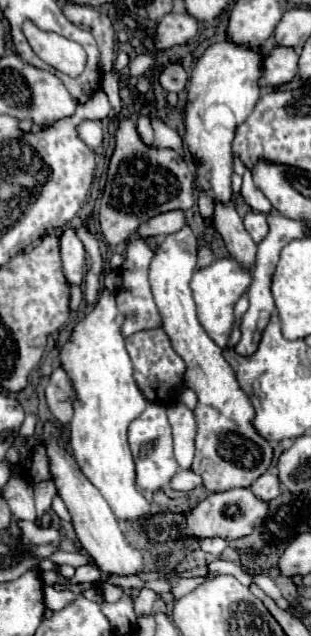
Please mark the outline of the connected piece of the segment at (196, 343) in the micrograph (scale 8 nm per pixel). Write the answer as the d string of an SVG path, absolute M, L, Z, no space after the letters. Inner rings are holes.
M183 225L177 233L167 235L157 247L153 261L149 265L149 283L155 297L155 303L159 307L163 329L173 341L173 349L183 357L187 371L185 371L185 385L193 389L199 397L197 409L195 409L195 421L197 421L197 437L195 437L195 459L193 459L193 471L203 477L203 485L209 491L229 491L235 487L249 487L257 477L261 477L273 457L271 445L255 431L253 427L253 405L241 393L241 387L237 385L237 379L233 377L233 369L229 369L229 363L223 359L221 349L209 339L205 329L199 325L195 315L195 301L189 293L189 281L197 265L197 239L189 225Z

